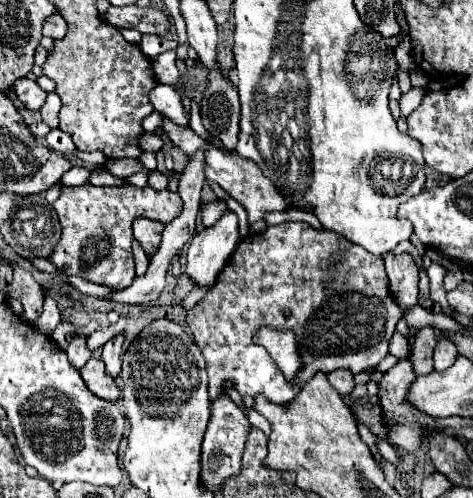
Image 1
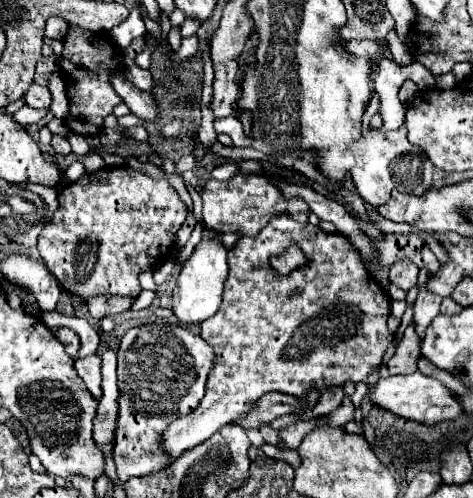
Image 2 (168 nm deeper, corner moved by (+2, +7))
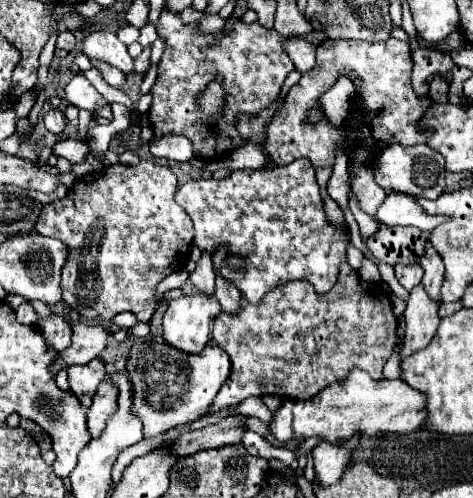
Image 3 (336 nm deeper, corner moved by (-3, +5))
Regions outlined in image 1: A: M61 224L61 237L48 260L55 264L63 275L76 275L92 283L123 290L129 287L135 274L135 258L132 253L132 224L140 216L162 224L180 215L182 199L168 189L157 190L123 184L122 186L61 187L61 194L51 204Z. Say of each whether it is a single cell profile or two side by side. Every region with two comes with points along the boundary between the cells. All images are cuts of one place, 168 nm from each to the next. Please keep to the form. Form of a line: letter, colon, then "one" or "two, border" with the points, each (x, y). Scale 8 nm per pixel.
A: one

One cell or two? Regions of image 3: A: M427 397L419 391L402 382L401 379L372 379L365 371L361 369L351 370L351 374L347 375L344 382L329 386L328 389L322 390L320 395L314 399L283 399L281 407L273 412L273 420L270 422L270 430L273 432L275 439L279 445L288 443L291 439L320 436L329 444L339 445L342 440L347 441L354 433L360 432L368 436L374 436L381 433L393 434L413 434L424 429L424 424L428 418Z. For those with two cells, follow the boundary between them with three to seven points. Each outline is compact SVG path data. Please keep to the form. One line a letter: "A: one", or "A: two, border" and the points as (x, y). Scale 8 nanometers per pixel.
A: one

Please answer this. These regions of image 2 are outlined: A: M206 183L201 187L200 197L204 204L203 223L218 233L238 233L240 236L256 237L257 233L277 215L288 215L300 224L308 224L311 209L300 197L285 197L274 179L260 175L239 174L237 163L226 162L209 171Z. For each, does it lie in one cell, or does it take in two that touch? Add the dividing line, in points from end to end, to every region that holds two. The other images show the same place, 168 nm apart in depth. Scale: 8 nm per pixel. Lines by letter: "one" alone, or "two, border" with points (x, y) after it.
A: two, border (238, 174), (236, 173), (226, 180), (209, 177)

